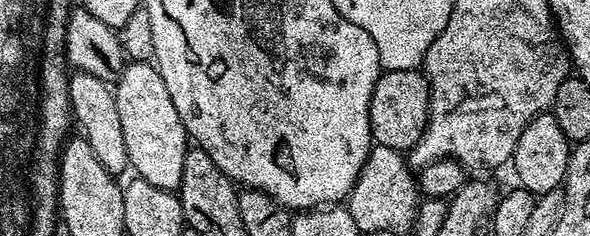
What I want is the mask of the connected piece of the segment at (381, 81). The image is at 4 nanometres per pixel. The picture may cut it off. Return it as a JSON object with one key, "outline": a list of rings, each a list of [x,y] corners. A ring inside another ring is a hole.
{"outline":[[[419,69],[384,70],[374,84],[369,102],[373,143],[401,152],[416,147],[428,123],[428,92],[428,80]]]}

